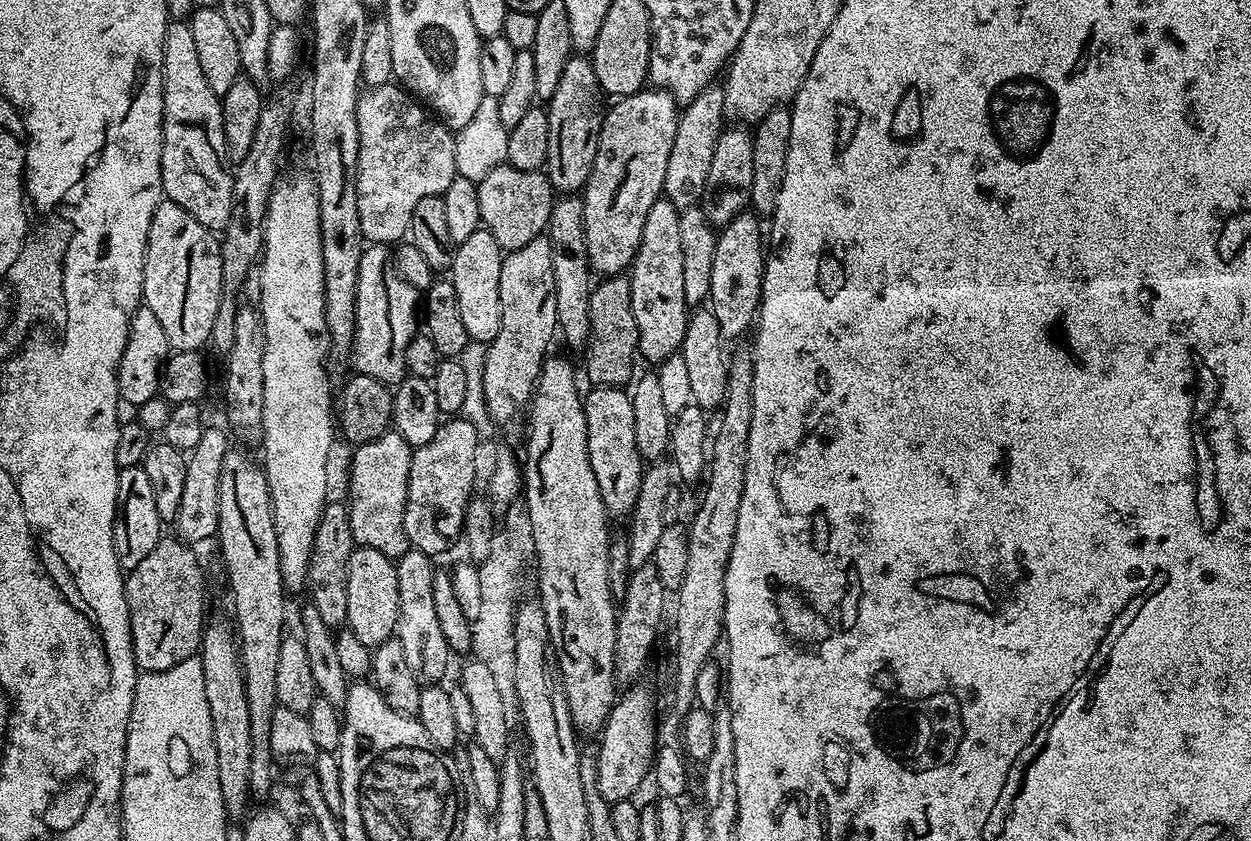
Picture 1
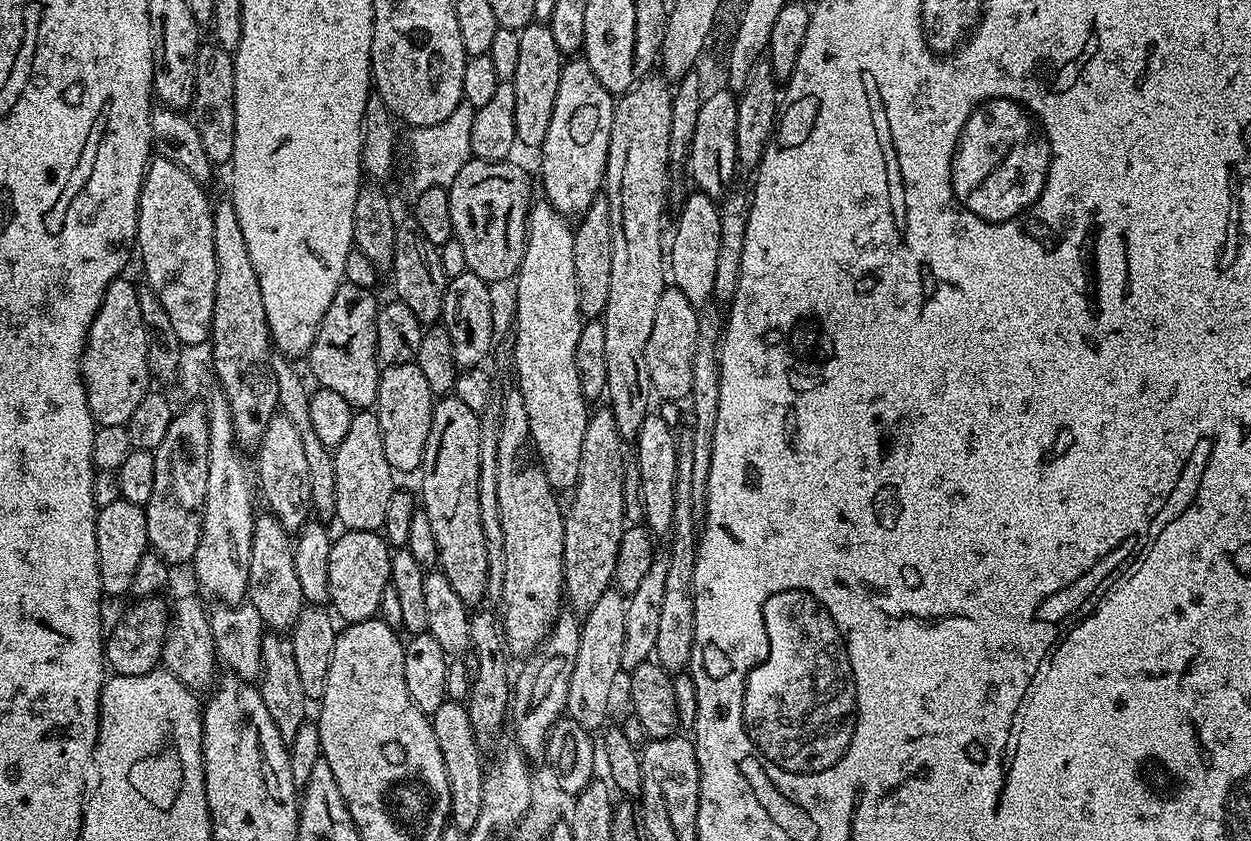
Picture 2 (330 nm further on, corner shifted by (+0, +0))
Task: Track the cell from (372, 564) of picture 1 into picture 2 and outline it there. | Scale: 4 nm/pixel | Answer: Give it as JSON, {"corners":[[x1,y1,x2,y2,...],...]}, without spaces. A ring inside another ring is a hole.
{"corners":[[347,530,341,531,341,536,338,535,333,539,332,545,330,546,330,594,328,595,328,604,330,605,331,611,335,613,345,625,357,624,363,620,371,620,379,613,380,603,382,602,382,594,390,587,390,581,392,579,392,552,390,551,390,545,387,540,384,539,383,535,379,531,374,532,349,532]]}

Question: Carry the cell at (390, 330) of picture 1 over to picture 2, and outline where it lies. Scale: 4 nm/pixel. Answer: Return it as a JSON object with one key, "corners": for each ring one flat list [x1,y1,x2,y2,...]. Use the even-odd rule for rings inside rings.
{"corners":[[341,284,334,302,330,302,330,310,322,318,312,349,306,353,315,383,326,390,335,390,356,410,371,409,378,394,381,365,376,354,376,294,370,288]]}

